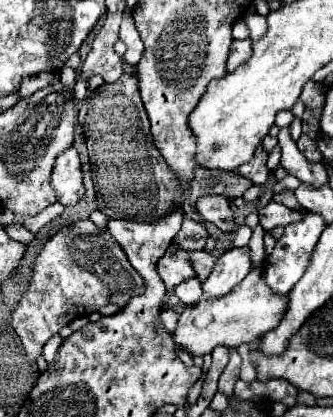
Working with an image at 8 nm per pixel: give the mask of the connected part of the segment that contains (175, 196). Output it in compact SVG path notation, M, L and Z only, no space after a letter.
M124 73L116 83L104 83L94 89L80 103L78 121L86 135L98 207L106 217L154 221L156 217L168 213L174 205L182 205L188 219L204 223L200 213L196 213L196 199L200 193L242 197L242 193L252 185L234 171L208 171L204 167L196 169L192 183L178 183L152 143L150 121L140 99L136 73Z

